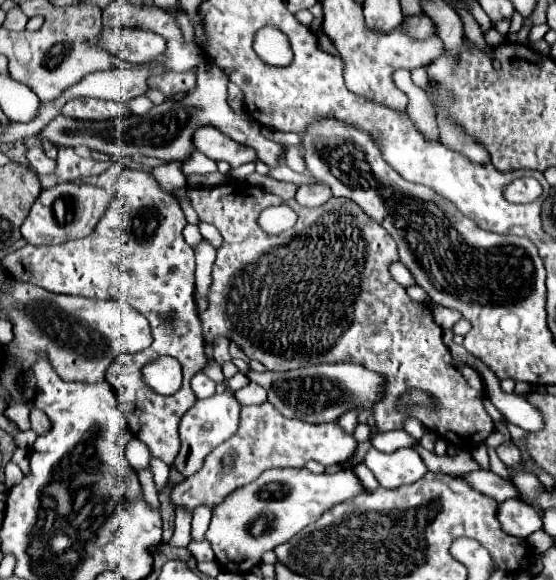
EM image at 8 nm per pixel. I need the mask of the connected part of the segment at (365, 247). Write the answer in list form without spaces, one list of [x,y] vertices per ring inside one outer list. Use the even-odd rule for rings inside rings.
[[[221,183],[221,185],[215,185],[215,187],[193,187],[187,186],[189,199],[191,199],[192,206],[198,214],[200,221],[209,221],[213,223],[221,237],[223,237],[223,243],[221,247],[217,249],[217,259],[215,259],[215,265],[213,265],[213,283],[209,287],[209,301],[211,301],[211,307],[201,313],[201,327],[203,327],[203,339],[205,341],[213,341],[217,337],[227,337],[231,339],[233,343],[237,343],[245,355],[249,359],[257,359],[261,361],[267,369],[271,371],[289,371],[289,369],[299,369],[311,361],[315,363],[341,363],[341,361],[347,361],[347,363],[363,363],[363,367],[375,371],[375,373],[381,373],[383,379],[387,379],[387,387],[383,387],[383,399],[379,399],[379,403],[375,403],[375,415],[379,421],[387,421],[385,429],[391,431],[391,429],[403,429],[403,423],[407,417],[415,417],[419,419],[429,431],[437,433],[439,437],[447,439],[453,447],[461,447],[461,449],[475,449],[479,443],[485,443],[485,439],[495,431],[495,423],[493,419],[489,417],[489,413],[485,411],[485,391],[483,391],[483,385],[481,385],[481,377],[477,373],[473,373],[471,377],[469,375],[461,375],[459,373],[459,365],[453,361],[447,345],[443,343],[443,333],[441,329],[437,327],[437,323],[431,319],[431,309],[425,305],[425,303],[419,303],[419,301],[413,301],[405,287],[399,285],[391,273],[389,273],[389,267],[391,263],[399,261],[399,253],[397,253],[397,243],[391,239],[391,235],[387,235],[387,231],[383,229],[383,225],[375,223],[373,219],[367,219],[367,215],[363,213],[361,207],[357,207],[357,203],[351,203],[351,199],[343,199],[343,197],[331,197],[327,203],[323,203],[321,207],[299,207],[299,203],[295,203],[295,199],[291,199],[287,205],[291,205],[291,209],[297,213],[297,223],[293,229],[287,229],[279,235],[269,235],[265,231],[261,231],[257,219],[259,219],[259,213],[261,209],[265,207],[271,207],[271,205],[279,205],[281,199],[263,191],[261,187],[255,187],[255,185],[249,185],[249,183]],[[407,387],[421,387],[425,391],[429,391],[431,395],[437,397],[439,401],[439,409],[437,411],[429,411],[429,415],[421,415],[421,409],[415,409],[415,411],[409,411],[407,413],[399,413],[395,409],[395,403],[397,403],[397,397],[403,393],[403,389]]]

